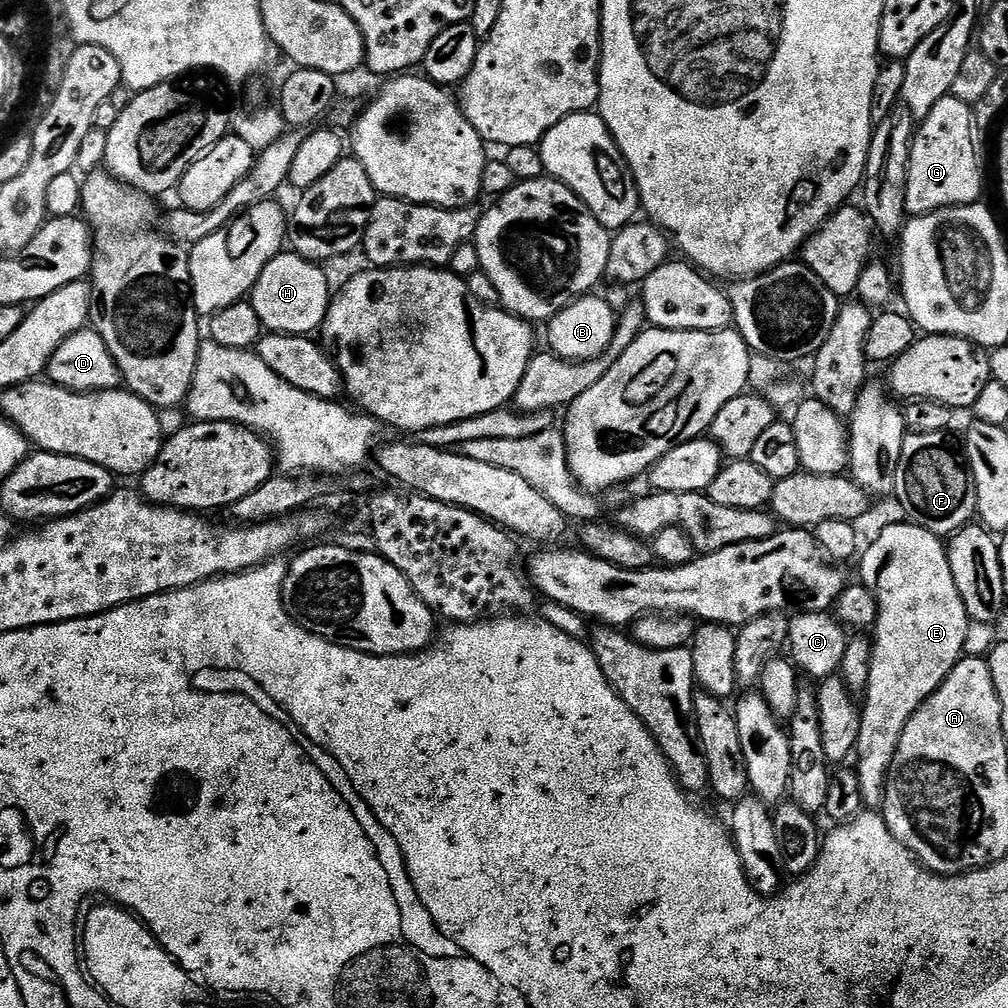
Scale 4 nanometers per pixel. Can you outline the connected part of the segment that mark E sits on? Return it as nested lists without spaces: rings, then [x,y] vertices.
[[[903,523],[882,529],[880,537],[868,549],[863,549],[864,557],[863,552],[859,557],[859,579],[874,594],[877,607],[874,625],[876,636],[871,637],[870,682],[862,700],[860,733],[854,756],[854,771],[860,783],[860,792],[864,795],[864,803],[868,806],[883,805],[884,784],[888,780],[888,771],[898,750],[902,730],[965,655],[964,643],[970,623],[962,594],[958,594],[958,586],[954,586],[954,574],[950,574],[945,541],[917,524]]]

